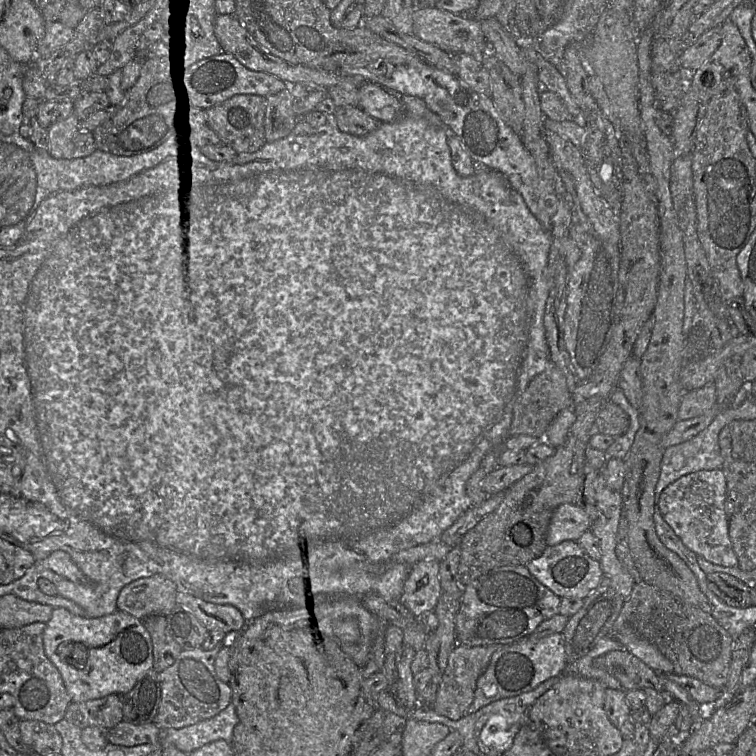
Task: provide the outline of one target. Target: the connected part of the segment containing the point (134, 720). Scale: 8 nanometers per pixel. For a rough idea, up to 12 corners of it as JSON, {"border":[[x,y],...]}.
{"border":[[149,670],[121,700],[124,721],[154,722],[161,701]]}

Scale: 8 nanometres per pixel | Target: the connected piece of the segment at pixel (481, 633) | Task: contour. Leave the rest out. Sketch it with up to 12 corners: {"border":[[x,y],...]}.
{"border":[[526,565],[464,586],[457,643],[511,644],[560,614]]}

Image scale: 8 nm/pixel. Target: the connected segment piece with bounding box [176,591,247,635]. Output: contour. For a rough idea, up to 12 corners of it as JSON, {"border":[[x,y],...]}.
{"border":[[177,592],[176,603],[208,631],[235,635],[247,624],[233,605]]}

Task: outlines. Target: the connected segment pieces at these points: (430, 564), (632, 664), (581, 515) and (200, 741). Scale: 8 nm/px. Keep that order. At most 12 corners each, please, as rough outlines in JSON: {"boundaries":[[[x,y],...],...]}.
{"boundaries":[[[435,559],[412,566],[400,597],[414,616],[443,593]],[[626,649],[595,663],[624,691],[664,693],[658,673]],[[564,503],[552,515],[547,544],[578,541],[590,528],[581,506]],[[231,702],[216,716],[160,730],[159,747],[187,755],[217,740],[231,744],[239,717]]]}

